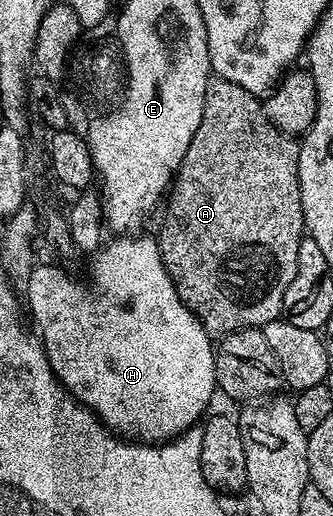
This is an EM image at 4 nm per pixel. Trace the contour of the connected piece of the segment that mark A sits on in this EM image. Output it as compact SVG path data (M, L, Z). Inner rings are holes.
M218 78L207 81L205 106L201 110L201 126L197 126L197 134L193 134L193 142L189 142L189 150L185 150L185 158L179 169L175 171L173 183L169 188L171 201L167 204L167 240L171 243L169 260L177 273L177 284L183 299L192 309L197 310L203 327L216 337L222 338L227 333L239 332L242 328L262 328L269 321L280 319L285 290L289 290L289 282L293 282L293 274L297 274L297 250L301 250L301 242L305 239L305 221L299 185L299 145L300 141L296 137L282 133L269 120L260 97L249 91L240 81ZM273 178L277 178L277 186L271 184ZM227 182L229 182L227 190L221 190L219 184L227 184Z

